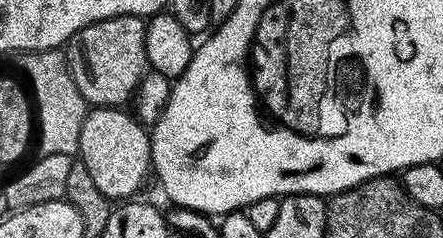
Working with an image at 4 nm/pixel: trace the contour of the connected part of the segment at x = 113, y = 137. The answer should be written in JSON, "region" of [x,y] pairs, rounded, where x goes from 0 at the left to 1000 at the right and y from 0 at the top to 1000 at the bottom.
{"region":[[[210,450],[187,500],[187,550],[178,567],[178,676],[192,689],[192,727],[201,761],[255,853],[300,836],[341,744],[345,639],[341,634],[341,559],[309,504],[298,471],[273,450]]]}

